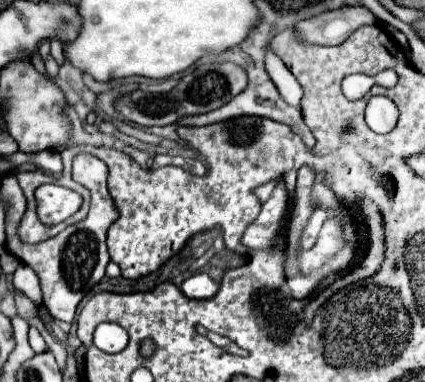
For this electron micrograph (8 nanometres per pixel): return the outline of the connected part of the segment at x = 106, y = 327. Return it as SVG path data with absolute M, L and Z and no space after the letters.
M99 323L93 333L93 343L105 353L119 353L127 347L129 335L117 323Z

